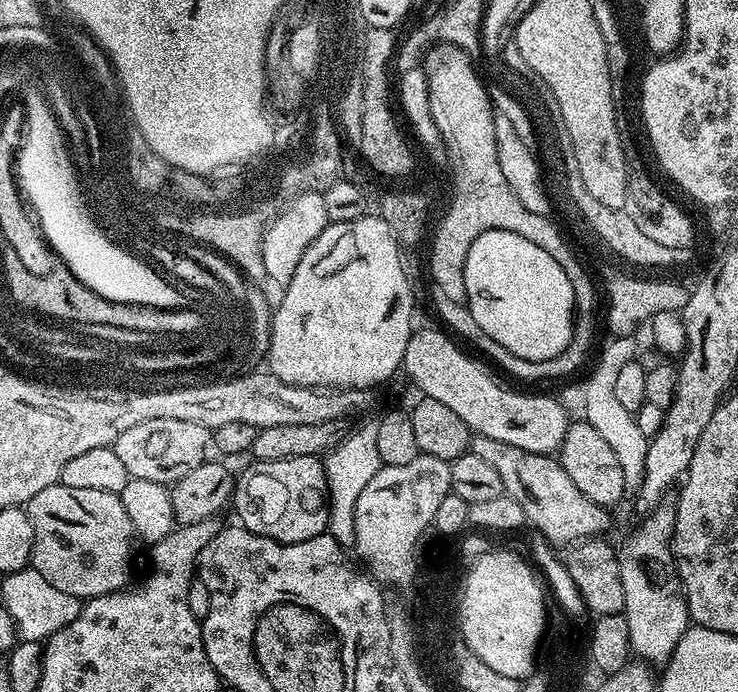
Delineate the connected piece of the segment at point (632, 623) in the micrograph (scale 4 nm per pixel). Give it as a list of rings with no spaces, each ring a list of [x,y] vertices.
[[[662,502],[657,508],[647,513],[641,528],[636,528],[624,540],[624,545],[619,545],[618,553],[621,566],[621,578],[625,604],[622,611],[626,626],[630,630],[630,646],[632,652],[649,666],[663,666],[674,654],[676,643],[682,634],[690,627],[688,603],[684,597],[684,588],[676,573],[676,560],[672,556],[670,543],[674,534],[674,518],[676,505],[672,502]]]

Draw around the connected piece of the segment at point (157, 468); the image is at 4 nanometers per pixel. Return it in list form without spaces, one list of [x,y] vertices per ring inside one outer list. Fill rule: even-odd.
[[[154,418],[150,422],[138,422],[138,426],[130,426],[126,434],[116,439],[114,447],[131,479],[149,480],[171,486],[186,474],[190,474],[190,470],[205,463],[207,456],[204,455],[207,454],[208,448],[210,452],[210,432],[209,429],[198,426],[198,422],[178,422],[178,418]]]

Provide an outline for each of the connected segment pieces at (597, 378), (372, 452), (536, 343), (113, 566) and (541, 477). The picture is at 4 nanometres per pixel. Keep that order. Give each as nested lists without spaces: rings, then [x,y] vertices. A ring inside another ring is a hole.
[[[635,335],[612,336],[609,339],[609,344],[600,352],[600,361],[597,362],[596,369],[584,380],[587,405],[583,419],[590,426],[594,426],[595,430],[602,434],[603,440],[607,441],[607,444],[614,450],[615,457],[618,458],[618,463],[622,466],[622,476],[625,478],[625,486],[628,490],[640,487],[646,470],[646,450],[650,438],[646,434],[642,434],[642,430],[638,430],[635,415],[619,404],[614,385],[618,370],[622,370],[622,366],[626,366],[626,362],[637,359],[636,340]]]
[[[369,420],[356,430],[352,429],[324,458],[324,472],[327,475],[329,492],[328,532],[336,541],[345,546],[355,541],[354,510],[362,489],[374,478],[374,474],[382,467],[376,441],[378,426],[376,421]]]
[[[486,230],[478,234],[470,251],[468,296],[472,296],[472,312],[476,312],[476,320],[480,320],[480,324],[500,340],[500,344],[508,344],[508,348],[520,352],[520,356],[532,356],[532,360],[540,360],[540,356],[558,358],[556,352],[570,346],[576,311],[576,295],[570,286],[570,278],[566,278],[566,270],[562,270],[562,266],[558,266],[542,246],[534,246],[534,242],[522,238],[522,234],[510,230]]]
[[[57,482],[46,486],[46,490],[38,490],[38,494],[28,500],[26,511],[30,522],[34,522],[31,567],[36,568],[38,574],[42,574],[46,582],[50,582],[50,586],[62,590],[62,594],[77,596],[80,601],[87,602],[96,596],[123,592],[133,583],[132,551],[138,545],[138,537],[130,522],[130,514],[126,514],[126,506],[122,506],[117,493],[106,490],[77,490],[75,486]]]
[[[473,435],[470,451],[498,470],[505,493],[512,496],[518,506],[522,506],[525,521],[544,535],[551,545],[571,546],[577,541],[600,538],[611,526],[612,512],[582,494],[566,474],[559,459],[518,450],[518,446],[506,446],[506,442],[494,442],[478,435]]]

